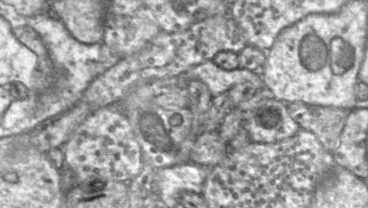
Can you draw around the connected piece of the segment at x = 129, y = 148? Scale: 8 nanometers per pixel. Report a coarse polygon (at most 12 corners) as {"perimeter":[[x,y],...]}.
{"perimeter":[[119,106],[88,115],[62,150],[76,185],[128,183],[144,165]]}

